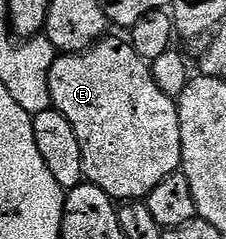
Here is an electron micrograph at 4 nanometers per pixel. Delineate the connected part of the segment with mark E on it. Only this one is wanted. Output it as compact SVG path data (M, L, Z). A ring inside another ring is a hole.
M103 37L86 51L59 54L48 77L53 110L68 117L68 125L80 141L80 157L85 182L104 189L115 201L142 201L173 171L182 166L180 117L177 102L156 85L150 63L136 53L125 38Z

